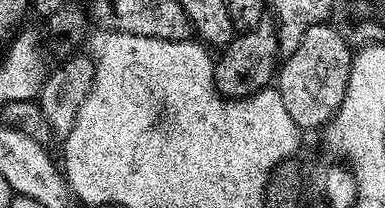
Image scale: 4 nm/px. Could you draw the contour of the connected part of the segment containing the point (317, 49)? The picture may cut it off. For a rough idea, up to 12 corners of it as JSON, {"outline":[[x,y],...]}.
{"outline":[[341,28],[304,31],[276,73],[299,130],[330,124],[352,46]]}

